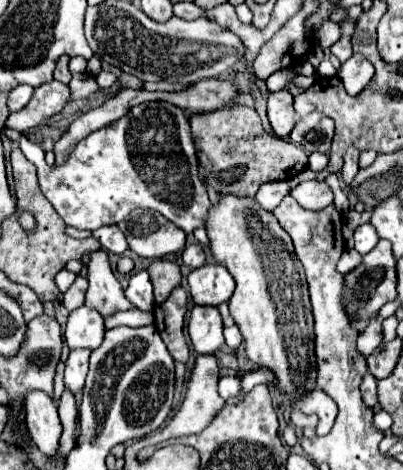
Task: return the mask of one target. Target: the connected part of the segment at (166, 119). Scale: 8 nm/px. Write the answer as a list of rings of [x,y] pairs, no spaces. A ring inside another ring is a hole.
[[[149,102],[133,106],[119,120],[85,136],[61,166],[47,166],[45,152],[27,136],[19,140],[19,148],[25,158],[35,164],[41,192],[47,196],[47,200],[53,204],[67,226],[75,226],[79,230],[97,230],[101,226],[119,224],[131,210],[137,208],[161,212],[167,220],[171,220],[187,234],[205,224],[211,202],[205,184],[197,176],[197,154],[189,130],[189,120],[181,108],[169,102]]]

